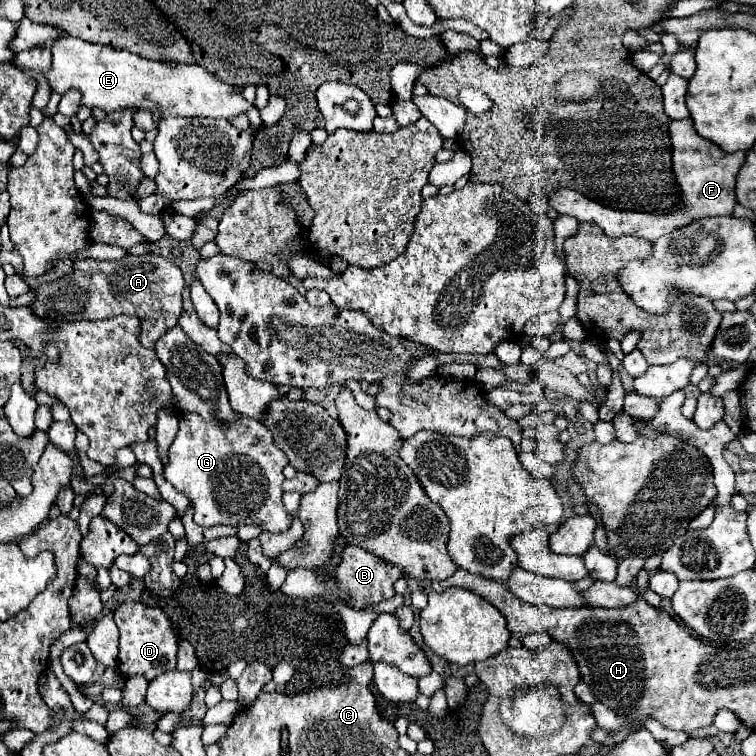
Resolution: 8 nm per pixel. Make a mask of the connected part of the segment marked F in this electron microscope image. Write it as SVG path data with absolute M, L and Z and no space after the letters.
M691 119L671 121L669 135L671 135L671 167L673 167L671 171L675 175L675 185L679 191L679 199L671 209L643 211L639 205L625 205L623 201L609 201L605 203L605 207L599 207L599 203L591 203L591 199L585 199L583 195L583 211L571 211L571 215L577 217L579 221L597 223L611 239L621 235L637 235L653 242L661 235L671 233L699 217L733 213L733 207L737 203L735 177L745 161L745 153L743 151L725 153L715 143L701 139L693 129Z

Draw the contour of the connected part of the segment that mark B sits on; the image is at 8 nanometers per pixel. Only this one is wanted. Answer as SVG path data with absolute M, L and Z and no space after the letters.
M345 545L345 551L341 555L341 563L337 565L335 575L339 579L341 589L351 593L351 601L359 609L359 607L365 607L365 605L373 605L373 603L391 599L395 595L393 583L399 577L403 577L403 571L399 571L399 567L395 567L393 563L383 563L377 555L371 555L369 551L363 551L363 547Z

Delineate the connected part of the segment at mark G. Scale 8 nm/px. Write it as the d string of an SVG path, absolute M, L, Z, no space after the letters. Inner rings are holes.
M181 413L177 437L169 447L169 463L163 469L165 479L183 495L189 497L189 501L195 507L195 523L201 527L213 527L213 525L257 525L263 531L271 533L285 533L291 527L291 515L283 507L283 489L281 483L283 467L287 465L287 457L273 445L271 433L255 419L241 417L239 421L231 425L221 425L217 421L205 421L195 413ZM259 439L257 445L253 441Z

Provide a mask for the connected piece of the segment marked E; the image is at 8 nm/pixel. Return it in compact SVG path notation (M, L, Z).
M71 35L55 41L51 69L43 75L49 79L51 91L63 95L67 89L75 87L83 93L81 105L101 107L107 113L119 111L121 107L139 107L147 109L155 119L179 115L231 121L249 109L249 101L243 97L239 87L221 81L197 63L167 65L163 61L149 61L131 51L87 43Z

